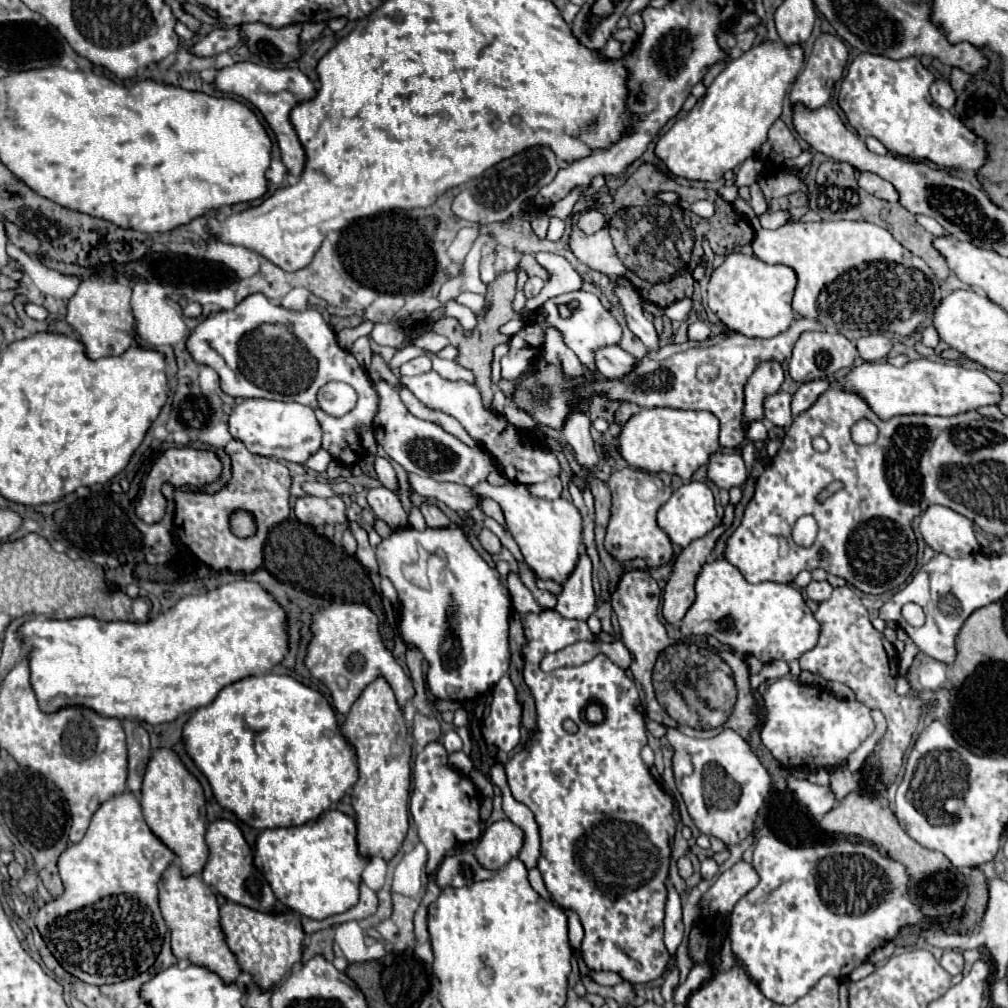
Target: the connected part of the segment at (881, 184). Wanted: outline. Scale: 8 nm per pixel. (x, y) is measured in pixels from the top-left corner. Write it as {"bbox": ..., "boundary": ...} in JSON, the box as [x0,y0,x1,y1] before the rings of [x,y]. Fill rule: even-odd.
{"bbox":[859,172,899,202],"boundary":[[[863,172],[861,178],[859,178],[859,184],[861,188],[865,188],[869,194],[881,198],[881,200],[887,200],[887,202],[899,202],[899,196],[897,196],[897,190],[893,188],[893,184],[889,184],[887,180],[879,178],[877,174],[869,174],[869,172]]]}

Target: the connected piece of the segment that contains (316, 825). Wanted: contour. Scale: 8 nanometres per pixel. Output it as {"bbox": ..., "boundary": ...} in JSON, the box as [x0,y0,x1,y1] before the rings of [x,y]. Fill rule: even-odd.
{"bbox":[255,810,367,920],"boundary":[[[327,810],[317,820],[311,820],[303,826],[291,828],[273,828],[263,830],[255,842],[255,866],[269,882],[275,898],[287,906],[289,910],[313,918],[323,920],[327,916],[341,914],[349,910],[359,900],[359,884],[361,872],[367,866],[367,858],[359,856],[357,852],[357,828],[351,816],[345,816],[339,810]]]}

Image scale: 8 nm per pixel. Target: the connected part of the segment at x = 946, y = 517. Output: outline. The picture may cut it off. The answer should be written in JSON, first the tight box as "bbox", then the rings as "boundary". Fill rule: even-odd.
{"bbox":[919,506,981,558],"boundary":[[[929,506],[921,514],[919,530],[927,546],[947,556],[963,558],[981,550],[975,540],[973,522],[947,506]]]}

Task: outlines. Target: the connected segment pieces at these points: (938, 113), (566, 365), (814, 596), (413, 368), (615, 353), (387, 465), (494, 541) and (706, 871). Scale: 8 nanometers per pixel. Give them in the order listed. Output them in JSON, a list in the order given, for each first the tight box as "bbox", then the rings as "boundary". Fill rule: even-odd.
[{"bbox":[839,54,985,170],"boundary":[[[859,54],[847,68],[841,82],[839,106],[847,122],[855,128],[859,138],[875,136],[893,154],[913,160],[929,160],[947,170],[979,170],[985,160],[985,142],[975,136],[949,110],[929,102],[929,86],[933,74],[923,68],[917,58],[891,60],[875,54]]]},{"bbox":[543,326,583,376],"boundary":[[[549,326],[545,332],[545,344],[543,344],[543,356],[547,362],[559,364],[567,376],[581,376],[583,364],[575,356],[575,352],[561,340],[561,332],[557,328]]]},{"bbox":[805,582,833,602],"boundary":[[[811,582],[807,588],[805,588],[805,592],[807,592],[807,596],[809,596],[809,600],[813,600],[813,602],[825,602],[829,596],[831,596],[831,592],[833,592],[833,588],[831,588],[831,584],[829,582]]]},{"bbox":[401,356,431,374],"boundary":[[[417,356],[401,366],[401,374],[423,374],[431,370],[431,360],[427,356]]]},{"bbox":[595,346,637,380],"boundary":[[[605,346],[605,348],[597,348],[595,352],[595,368],[599,370],[599,374],[603,374],[605,378],[617,378],[623,380],[623,376],[633,368],[633,364],[637,362],[633,356],[629,356],[625,350],[621,350],[619,346]]]},{"bbox":[375,458,399,492],"boundary":[[[375,458],[375,472],[377,472],[377,478],[379,482],[389,488],[391,492],[399,492],[399,482],[397,482],[397,476],[395,476],[395,470],[391,466],[391,462],[387,458]]]},{"bbox":[479,528,501,554],"boundary":[[[481,528],[481,532],[479,532],[479,542],[481,542],[481,546],[483,546],[489,554],[495,554],[495,552],[501,550],[499,538],[497,538],[491,530],[487,530],[487,528]]]},{"bbox":[701,858,719,880],"boundary":[[[705,858],[701,862],[701,876],[703,876],[703,880],[711,880],[717,874],[717,870],[719,870],[719,866],[717,866],[717,862],[713,858]]]}]

